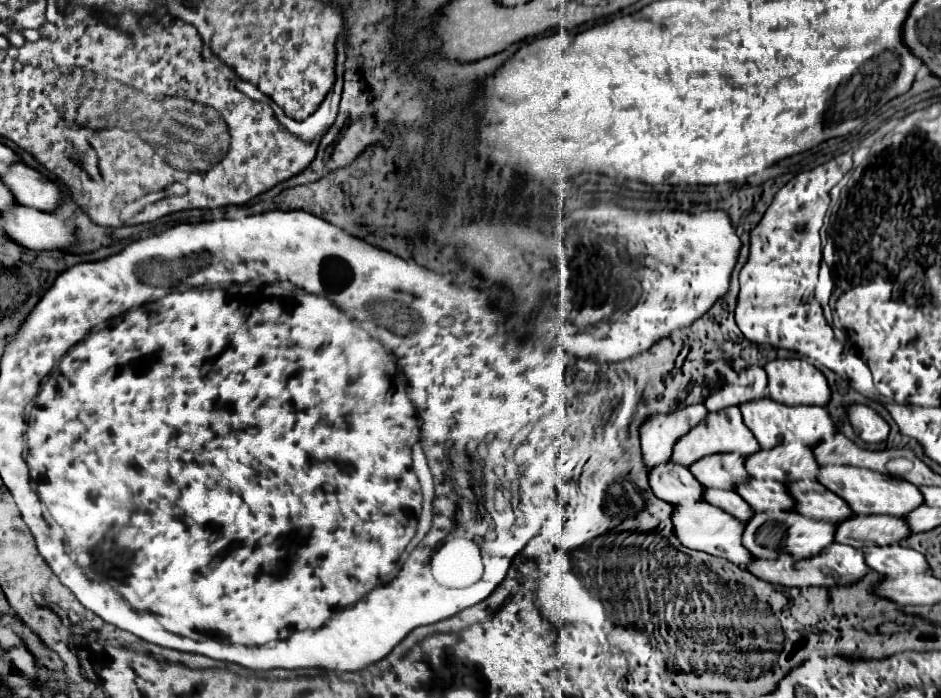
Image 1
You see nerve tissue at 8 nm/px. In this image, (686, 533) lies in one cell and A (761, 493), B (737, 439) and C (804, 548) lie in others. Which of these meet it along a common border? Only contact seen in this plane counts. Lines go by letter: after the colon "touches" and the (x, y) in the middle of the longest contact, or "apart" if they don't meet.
A: apart
B: apart
C: touches (743, 545)

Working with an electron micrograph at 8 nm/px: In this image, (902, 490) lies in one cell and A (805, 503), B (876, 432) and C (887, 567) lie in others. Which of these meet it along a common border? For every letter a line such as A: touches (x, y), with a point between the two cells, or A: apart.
A: touches (836, 495)
B: apart
C: apart

